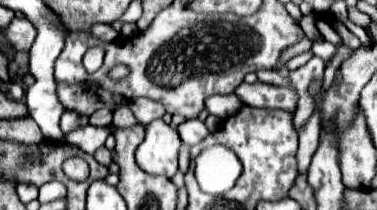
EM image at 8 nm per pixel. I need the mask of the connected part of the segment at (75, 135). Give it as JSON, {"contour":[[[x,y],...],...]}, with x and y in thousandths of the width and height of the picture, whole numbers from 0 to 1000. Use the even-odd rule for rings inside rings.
{"contour":[[[228,595],[228,605],[212,605],[191,633],[175,643],[175,671],[196,681],[202,700],[223,710],[228,729],[249,738],[265,700],[276,700],[276,671],[286,652],[286,614],[276,605],[244,605],[244,595]]]}

